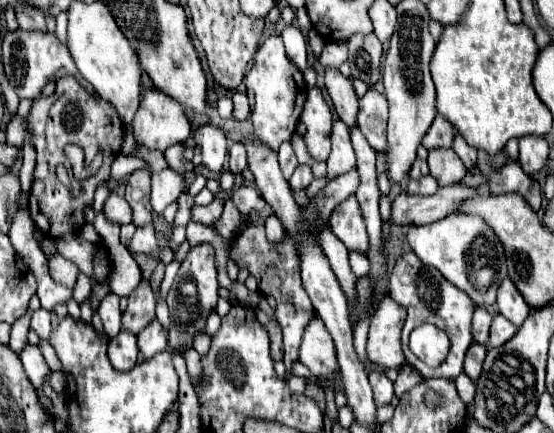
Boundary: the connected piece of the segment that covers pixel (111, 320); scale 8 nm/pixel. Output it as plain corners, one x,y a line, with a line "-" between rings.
108,293
104,299
102,299
102,305
100,305
100,317
102,317
102,325
104,325
104,331
108,337
114,337
118,335
118,331
122,329
122,311
118,309
118,295
114,293

